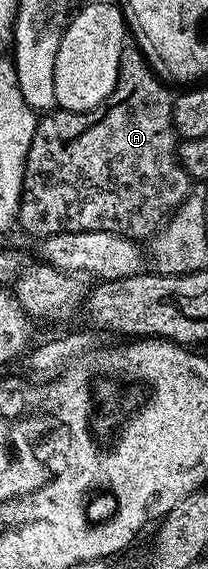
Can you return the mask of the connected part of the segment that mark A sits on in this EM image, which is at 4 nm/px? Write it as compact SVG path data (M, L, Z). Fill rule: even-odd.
M126 45L120 53L116 87L99 107L90 112L54 109L43 114L22 169L22 196L16 216L20 227L22 223L28 234L37 237L65 231L111 231L142 241L153 235L192 190L190 175L176 154L175 96L169 89L137 46Z

